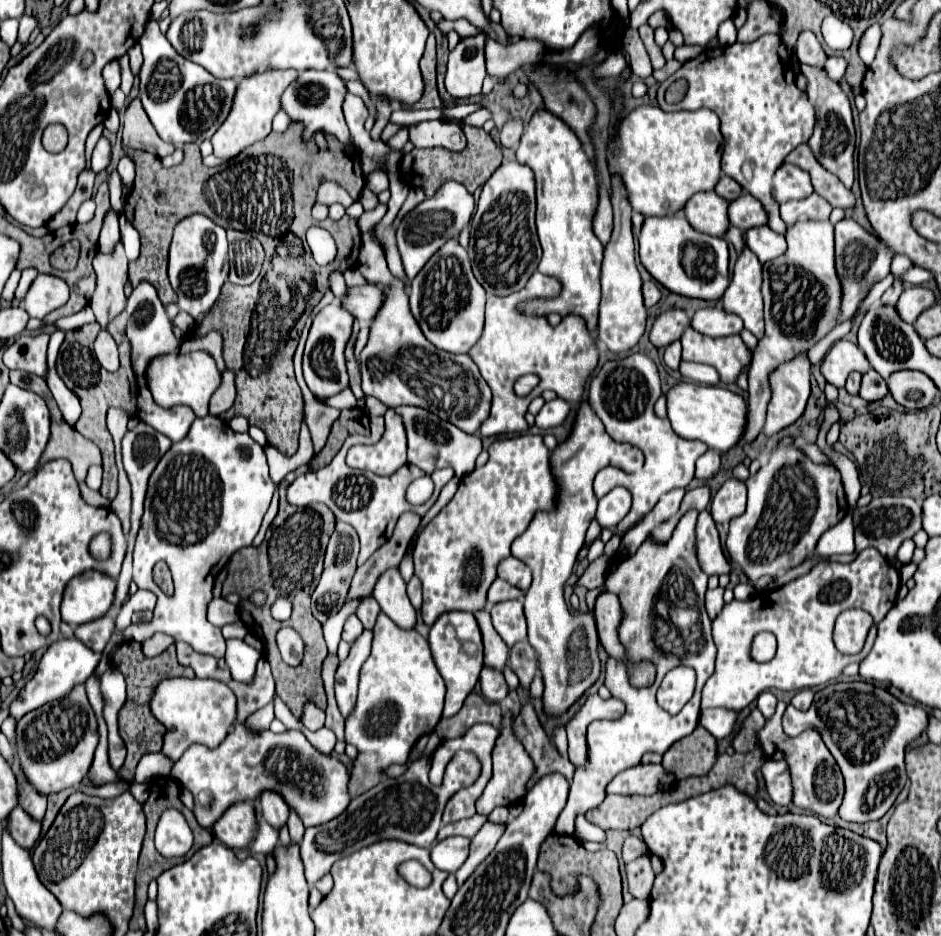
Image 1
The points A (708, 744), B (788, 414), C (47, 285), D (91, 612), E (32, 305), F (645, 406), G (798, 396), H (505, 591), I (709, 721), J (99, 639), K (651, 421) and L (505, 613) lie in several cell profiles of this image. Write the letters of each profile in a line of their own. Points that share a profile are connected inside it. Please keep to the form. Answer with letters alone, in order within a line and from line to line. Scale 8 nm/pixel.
A
B G
C E
D
F K
H
I
J
L

